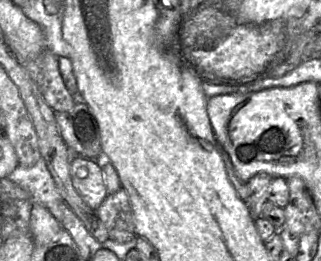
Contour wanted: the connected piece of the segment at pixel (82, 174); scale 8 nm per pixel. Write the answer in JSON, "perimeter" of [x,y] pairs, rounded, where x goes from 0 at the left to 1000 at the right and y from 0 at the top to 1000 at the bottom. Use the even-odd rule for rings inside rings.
{"perimeter":[[[224,594],[218,667],[243,743],[271,785],[299,805],[340,743],[315,621]]]}

